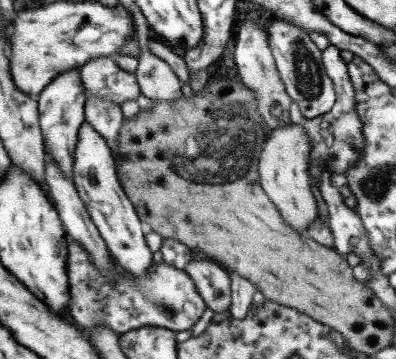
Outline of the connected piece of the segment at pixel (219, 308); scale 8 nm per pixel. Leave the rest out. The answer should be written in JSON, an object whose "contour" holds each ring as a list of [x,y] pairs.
{"contour":[[[190,258],[183,271],[191,278],[206,307],[221,313],[230,306],[230,279],[225,270],[213,260]]]}

